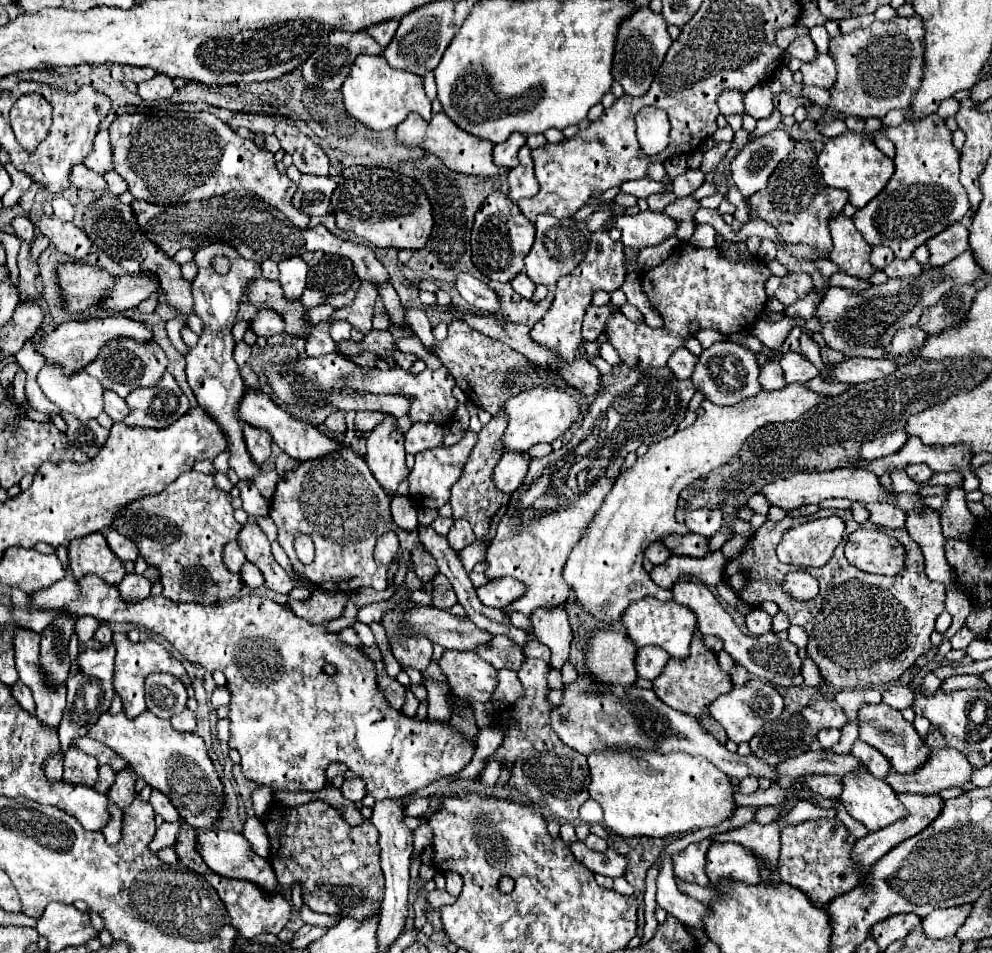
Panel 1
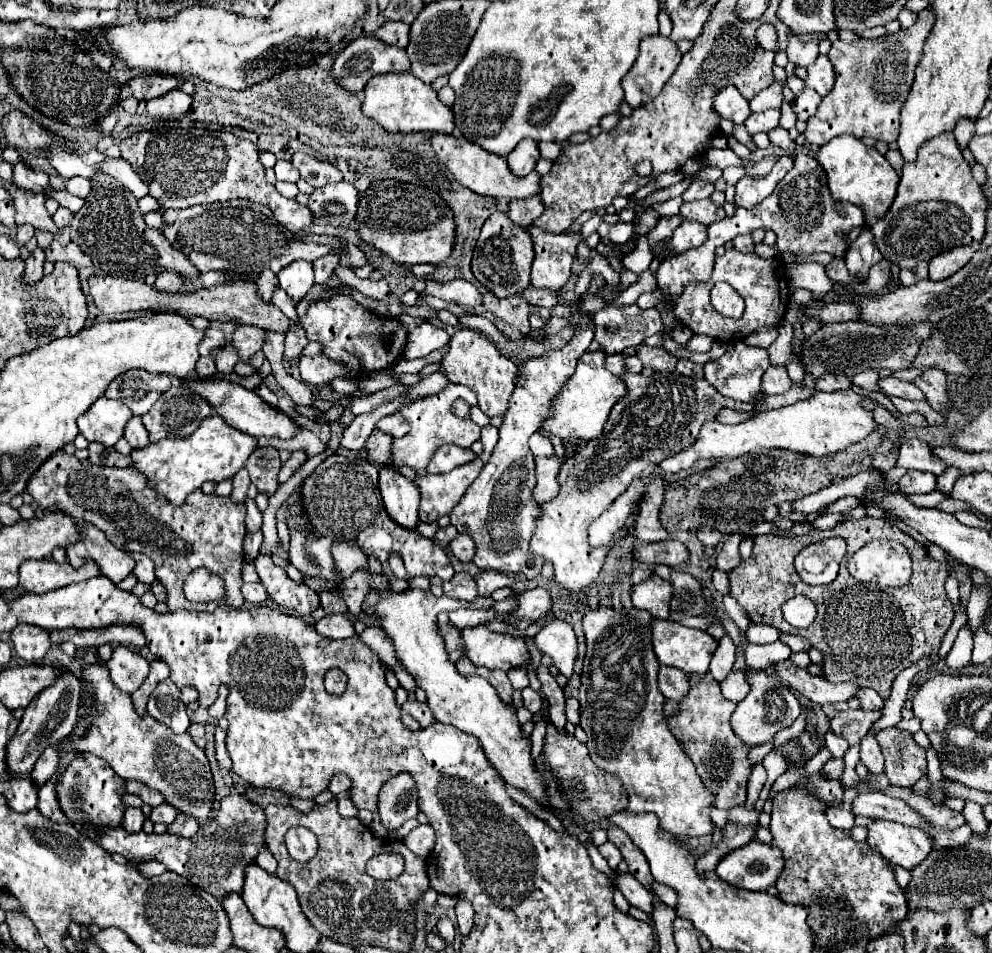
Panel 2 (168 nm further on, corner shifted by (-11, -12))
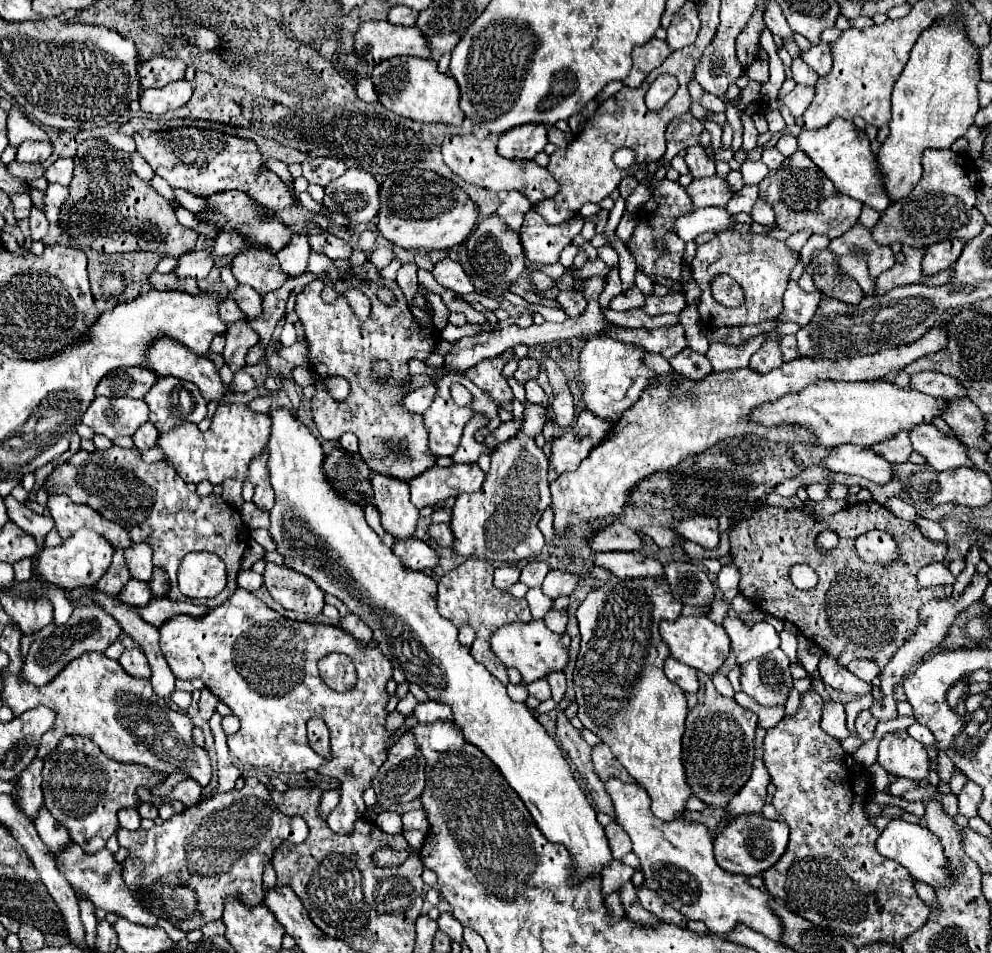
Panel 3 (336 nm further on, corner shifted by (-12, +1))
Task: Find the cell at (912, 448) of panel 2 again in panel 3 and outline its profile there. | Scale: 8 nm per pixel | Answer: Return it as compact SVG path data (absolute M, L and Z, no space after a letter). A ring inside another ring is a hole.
M934 425L916 427L916 431L910 435L910 441L914 451L924 455L934 471L948 471L958 467L976 469L966 453L966 447L958 439L938 431Z

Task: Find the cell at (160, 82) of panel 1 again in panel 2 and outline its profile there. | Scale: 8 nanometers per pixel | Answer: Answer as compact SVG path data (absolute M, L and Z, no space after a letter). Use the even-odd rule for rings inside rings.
M171 90L159 98L147 102L147 112L151 116L177 116L185 114L191 106L191 96L181 90Z

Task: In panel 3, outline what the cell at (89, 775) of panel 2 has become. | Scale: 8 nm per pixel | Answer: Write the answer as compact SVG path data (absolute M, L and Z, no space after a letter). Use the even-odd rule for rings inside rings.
M66 735L56 749L52 749L44 759L42 769L42 791L44 807L52 817L68 829L70 839L84 849L86 855L94 855L104 849L108 837L116 831L118 819L116 813L124 807L138 807L136 789L154 789L168 775L154 771L136 763L118 763L106 757L96 743L84 737Z

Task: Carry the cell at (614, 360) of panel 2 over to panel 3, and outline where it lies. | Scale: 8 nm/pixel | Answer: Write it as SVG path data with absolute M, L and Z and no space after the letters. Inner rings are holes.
M648 353L646 355L646 363L650 369L654 369L658 375L667 374L672 371L672 365L668 363L668 359L664 359L662 355L658 353Z

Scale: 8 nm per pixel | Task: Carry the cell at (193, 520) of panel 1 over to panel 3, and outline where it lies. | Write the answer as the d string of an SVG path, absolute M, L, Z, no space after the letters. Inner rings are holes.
M114 445L106 451L78 451L46 479L46 487L48 493L64 493L74 503L88 505L106 519L116 521L128 531L132 543L148 543L152 547L152 563L162 567L170 577L168 599L186 599L178 591L176 571L190 551L208 551L218 555L226 563L228 573L226 589L220 595L214 599L190 599L192 603L218 607L236 591L236 573L240 569L244 549L248 547L248 527L242 523L238 511L220 495L200 497L196 493L196 485L186 483L172 463L144 463L136 447L122 449Z

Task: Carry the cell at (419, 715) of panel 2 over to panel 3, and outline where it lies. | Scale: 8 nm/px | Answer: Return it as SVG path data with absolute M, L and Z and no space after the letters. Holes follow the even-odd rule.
M436 701L418 703L414 709L414 715L416 715L418 723L422 723L422 725L428 725L432 721L452 721L450 707L444 707L444 703L436 703Z

